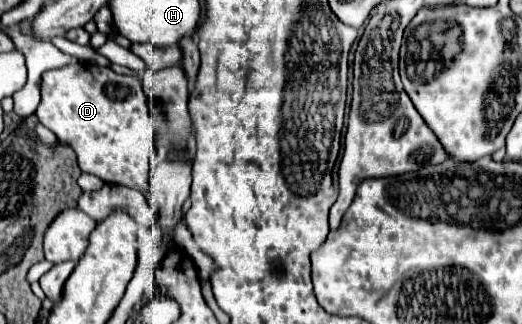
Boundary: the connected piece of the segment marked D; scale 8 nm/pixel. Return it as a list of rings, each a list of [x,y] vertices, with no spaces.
[[[74,63],[74,65],[66,65],[66,67],[60,67],[60,69],[46,71],[42,75],[40,91],[42,91],[42,101],[40,101],[38,109],[36,109],[36,115],[38,115],[40,123],[44,123],[44,127],[48,127],[62,143],[72,145],[72,149],[76,151],[78,167],[80,167],[82,173],[96,175],[108,185],[122,185],[122,187],[130,187],[130,189],[138,189],[138,191],[146,191],[148,189],[150,155],[152,155],[152,117],[150,117],[150,111],[148,111],[148,97],[144,95],[144,85],[142,85],[142,77],[140,75],[118,75],[110,67],[100,67],[96,63]]]

